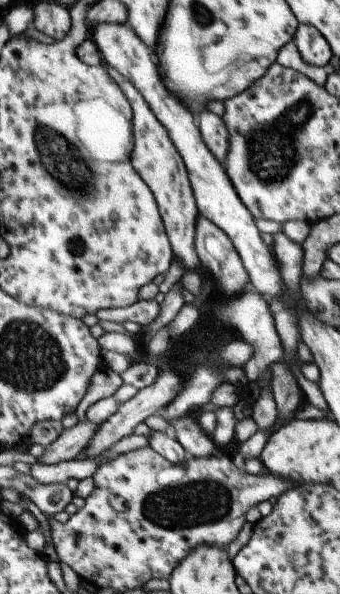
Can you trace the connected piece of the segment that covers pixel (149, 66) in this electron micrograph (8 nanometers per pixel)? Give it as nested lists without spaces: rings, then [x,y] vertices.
[[[97,23],[89,28],[90,38],[97,45],[104,64],[118,70],[145,97],[153,114],[167,129],[173,144],[185,163],[188,179],[193,189],[200,215],[216,224],[232,240],[250,278],[251,289],[264,296],[266,301],[282,295],[278,262],[271,247],[263,243],[251,211],[241,202],[223,165],[211,154],[203,142],[199,128],[195,126],[192,112],[163,84],[153,58],[152,50],[139,38],[133,27],[125,23]]]

